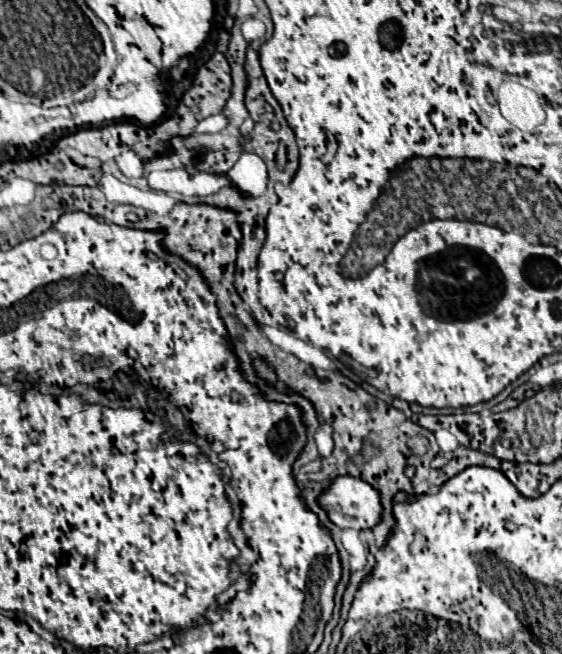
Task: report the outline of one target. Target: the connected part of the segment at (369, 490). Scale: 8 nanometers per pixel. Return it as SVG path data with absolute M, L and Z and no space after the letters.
M338 476L320 496L320 504L340 528L368 530L382 520L380 492L352 476Z

